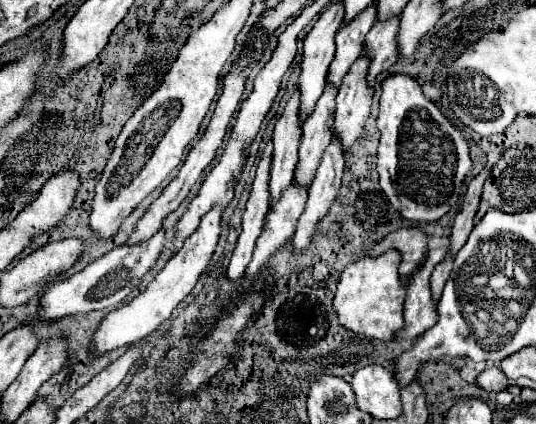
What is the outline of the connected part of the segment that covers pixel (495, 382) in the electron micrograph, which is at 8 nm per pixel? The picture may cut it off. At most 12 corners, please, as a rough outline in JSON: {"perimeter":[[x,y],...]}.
{"perimeter":[[489,366],[479,374],[477,386],[501,392],[509,386],[501,368]]}

